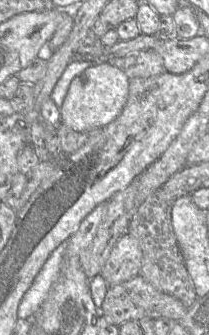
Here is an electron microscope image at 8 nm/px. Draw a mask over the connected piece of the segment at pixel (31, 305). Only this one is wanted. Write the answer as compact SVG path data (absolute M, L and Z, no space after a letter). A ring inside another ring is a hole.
M69 241L62 242L49 256L31 287L23 296L19 308L19 319L32 319L44 303L51 288L58 281Z

